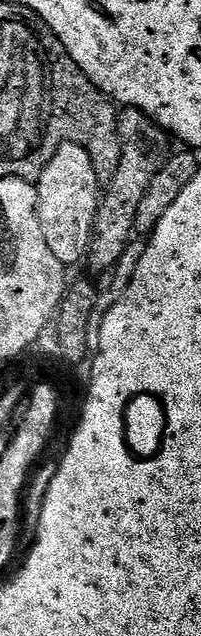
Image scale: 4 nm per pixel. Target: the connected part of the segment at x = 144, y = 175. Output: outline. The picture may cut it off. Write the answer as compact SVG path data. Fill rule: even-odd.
M121 108L116 122L122 159L118 167L118 175L114 175L111 185L107 186L106 196L103 198L99 213L96 214L96 222L100 225L131 225L136 229L136 212L140 209L142 199L148 194L152 180L160 174L169 160L170 137L145 113L137 109Z

